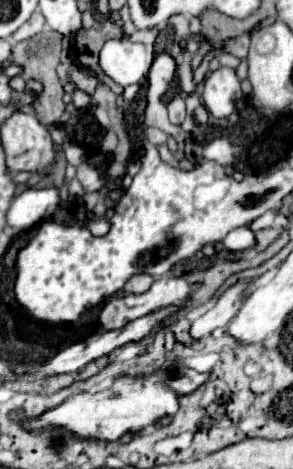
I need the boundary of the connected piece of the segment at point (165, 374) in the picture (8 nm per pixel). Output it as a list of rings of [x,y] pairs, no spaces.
[[[166,358],[162,362],[156,364],[158,366],[158,372],[150,374],[150,376],[144,376],[144,374],[124,374],[124,376],[118,376],[114,378],[112,386],[108,390],[100,390],[96,394],[92,392],[80,392],[80,394],[74,394],[70,398],[66,398],[62,404],[58,404],[56,408],[50,408],[46,412],[42,412],[40,416],[34,416],[34,418],[22,418],[20,426],[28,432],[40,432],[40,430],[46,430],[46,428],[58,428],[58,430],[66,430],[70,434],[74,434],[76,438],[82,438],[82,440],[102,440],[102,442],[116,442],[120,440],[124,434],[136,434],[148,426],[156,426],[164,416],[174,416],[180,408],[178,404],[178,398],[180,396],[186,396],[186,394],[192,394],[194,390],[198,390],[206,380],[208,380],[208,374],[200,374],[192,368],[186,368],[182,364],[180,358]]]

